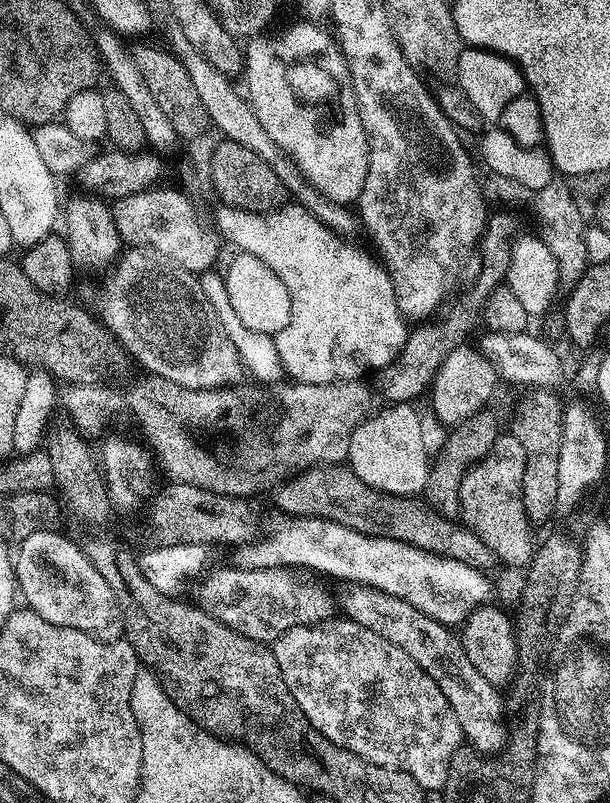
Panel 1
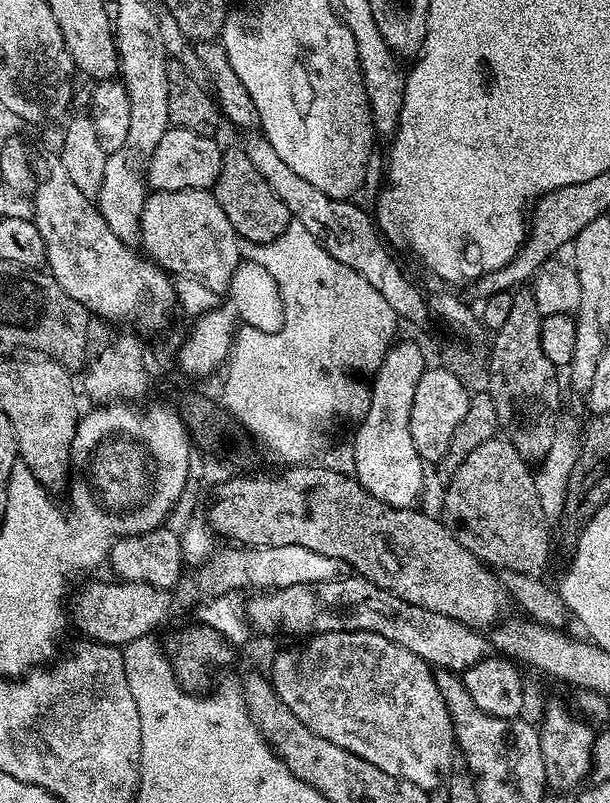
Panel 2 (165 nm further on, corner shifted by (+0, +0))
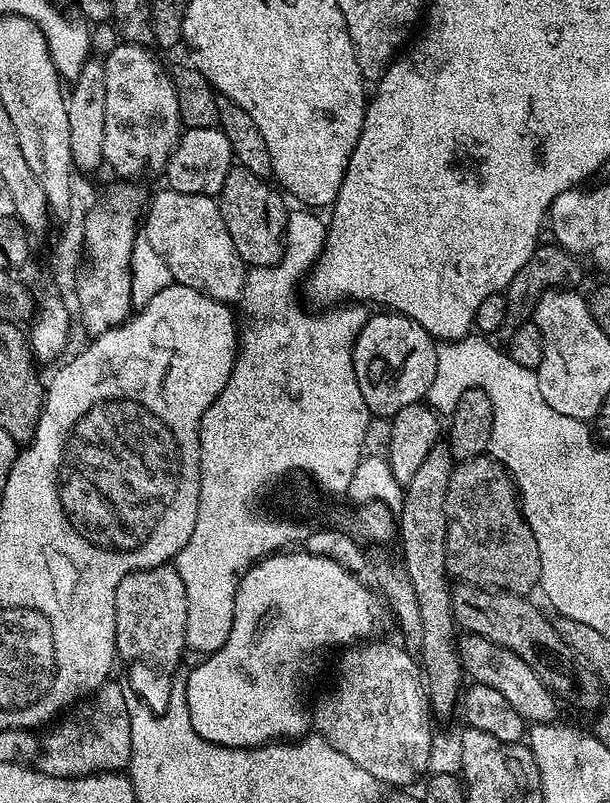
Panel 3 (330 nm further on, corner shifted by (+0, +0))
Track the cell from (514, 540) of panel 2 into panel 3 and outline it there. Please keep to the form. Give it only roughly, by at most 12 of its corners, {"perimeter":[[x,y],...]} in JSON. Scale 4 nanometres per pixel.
{"perimeter":[[491,455],[453,467],[447,569],[527,597],[542,558]]}

